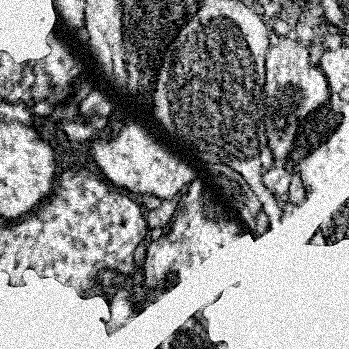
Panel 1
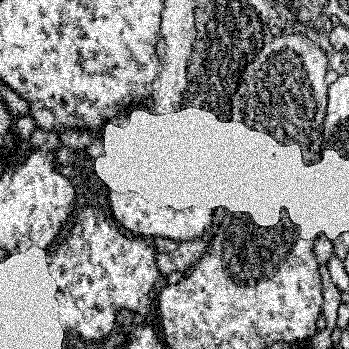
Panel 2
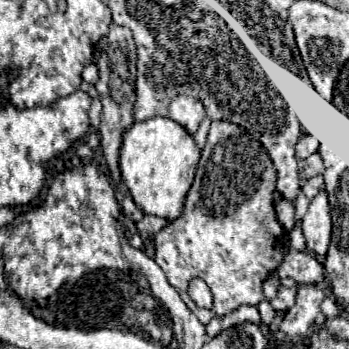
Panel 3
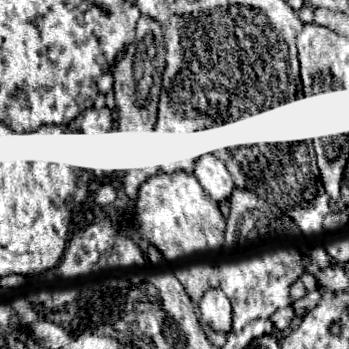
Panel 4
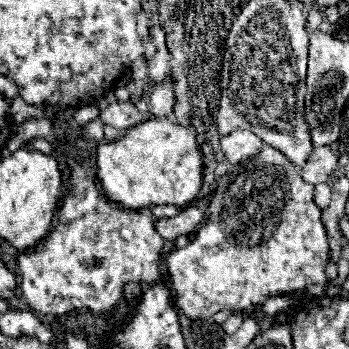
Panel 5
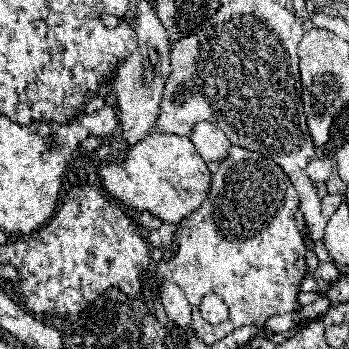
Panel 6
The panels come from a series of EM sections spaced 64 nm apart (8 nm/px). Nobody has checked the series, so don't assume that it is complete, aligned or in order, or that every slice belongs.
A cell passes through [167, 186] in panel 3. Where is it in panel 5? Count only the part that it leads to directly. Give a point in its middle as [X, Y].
[157, 162]

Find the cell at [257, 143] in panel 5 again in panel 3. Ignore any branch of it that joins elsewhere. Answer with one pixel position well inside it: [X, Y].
[188, 111]

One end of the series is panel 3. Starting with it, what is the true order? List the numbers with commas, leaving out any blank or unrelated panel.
3, 4, 6, 1, 2, 5

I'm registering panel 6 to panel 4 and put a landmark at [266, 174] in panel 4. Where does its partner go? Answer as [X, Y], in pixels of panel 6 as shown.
[257, 126]

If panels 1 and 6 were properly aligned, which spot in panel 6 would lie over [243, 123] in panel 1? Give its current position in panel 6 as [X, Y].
[281, 113]

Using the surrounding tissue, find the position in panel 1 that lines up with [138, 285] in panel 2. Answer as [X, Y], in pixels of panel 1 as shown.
[124, 244]

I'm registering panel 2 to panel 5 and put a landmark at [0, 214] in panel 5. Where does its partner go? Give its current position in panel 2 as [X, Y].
[1, 228]

